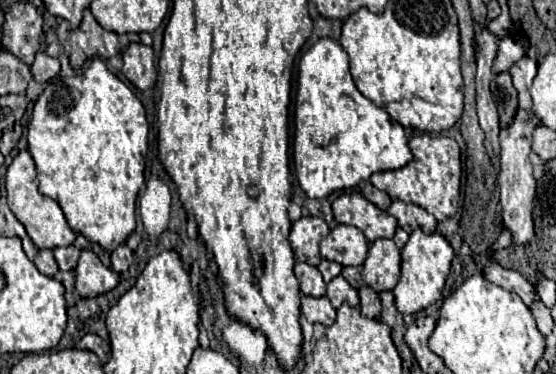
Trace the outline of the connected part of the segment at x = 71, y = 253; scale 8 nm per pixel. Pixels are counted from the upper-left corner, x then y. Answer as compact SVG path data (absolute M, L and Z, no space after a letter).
M60 246L54 250L54 258L60 266L60 270L74 270L76 268L76 262L78 262L78 256L80 256L80 250L76 250L74 246Z

